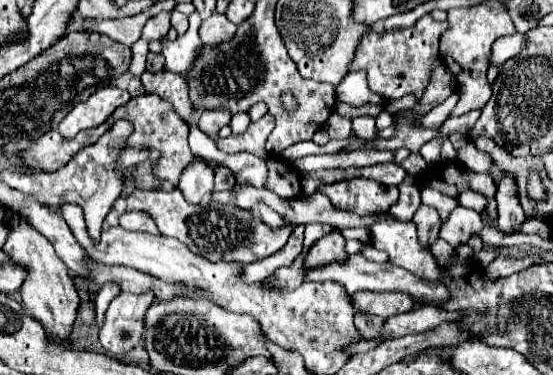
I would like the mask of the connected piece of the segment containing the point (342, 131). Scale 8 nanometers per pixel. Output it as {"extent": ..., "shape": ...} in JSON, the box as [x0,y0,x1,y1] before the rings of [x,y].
{"extent":[326,116,352,138],"shape":[[[330,116],[330,120],[326,122],[326,132],[330,134],[330,138],[350,138],[352,136],[352,124],[348,118],[342,116]]]}

